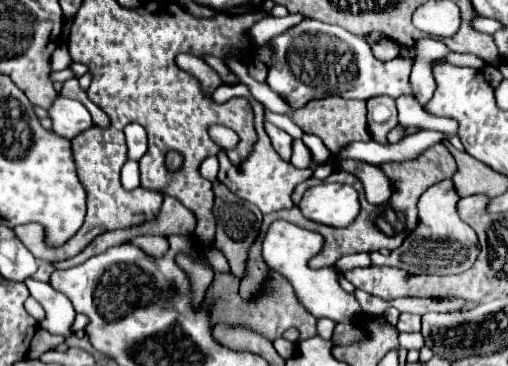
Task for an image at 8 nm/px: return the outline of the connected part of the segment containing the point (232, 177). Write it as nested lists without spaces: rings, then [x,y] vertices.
[[[222,84],[214,94],[212,94],[212,100],[214,102],[226,102],[234,96],[242,96],[246,98],[250,104],[252,104],[252,110],[254,110],[254,128],[256,128],[256,134],[258,134],[258,140],[252,148],[252,152],[248,154],[248,158],[244,158],[238,166],[238,170],[232,170],[232,162],[228,160],[220,160],[220,172],[218,172],[218,180],[222,184],[228,186],[228,190],[232,194],[238,194],[238,198],[242,200],[248,200],[252,204],[256,204],[260,208],[262,214],[270,214],[270,212],[276,212],[276,210],[284,210],[284,208],[292,208],[292,200],[290,200],[290,194],[292,190],[304,182],[306,178],[312,176],[312,170],[306,168],[306,170],[298,170],[294,168],[290,162],[282,162],[282,158],[274,152],[272,144],[270,144],[270,138],[266,136],[264,132],[264,106],[252,98],[250,90],[246,84]]]

